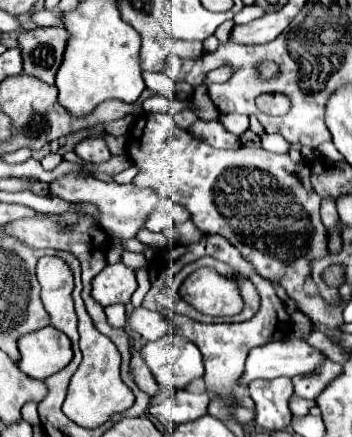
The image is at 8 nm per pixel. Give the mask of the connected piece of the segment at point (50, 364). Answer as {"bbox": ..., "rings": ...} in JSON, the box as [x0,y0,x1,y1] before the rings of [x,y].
{"bbox":[19,327,71,379],"rings":[[[43,327],[19,339],[19,369],[33,379],[47,379],[61,371],[71,359],[71,341],[55,327]]]}

